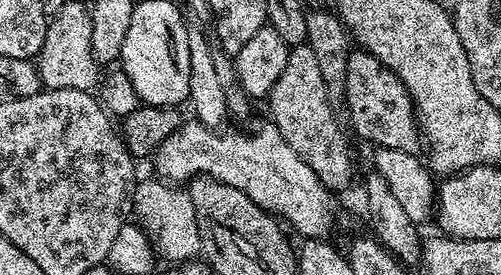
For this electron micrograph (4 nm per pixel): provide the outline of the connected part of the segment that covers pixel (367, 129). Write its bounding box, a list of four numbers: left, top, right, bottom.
[343,50,421,152]

